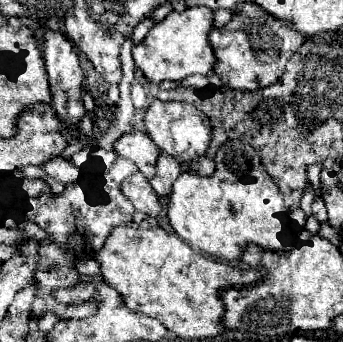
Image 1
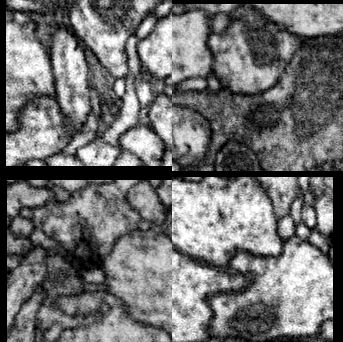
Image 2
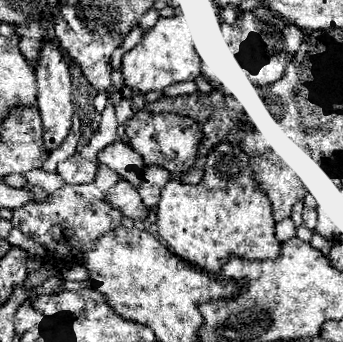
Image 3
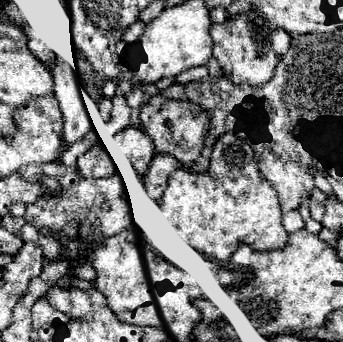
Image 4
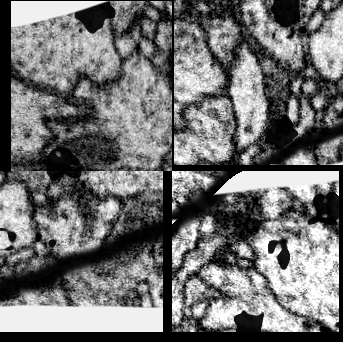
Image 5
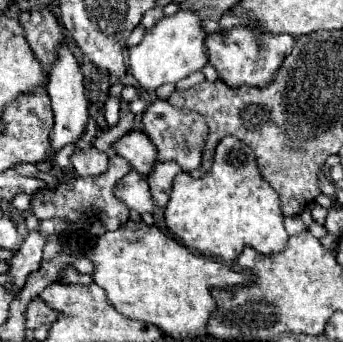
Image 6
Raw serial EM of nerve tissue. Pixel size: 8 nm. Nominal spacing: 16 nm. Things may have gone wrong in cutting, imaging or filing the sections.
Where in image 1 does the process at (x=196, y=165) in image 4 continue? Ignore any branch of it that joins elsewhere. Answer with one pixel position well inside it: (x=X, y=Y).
(x=297, y=123)

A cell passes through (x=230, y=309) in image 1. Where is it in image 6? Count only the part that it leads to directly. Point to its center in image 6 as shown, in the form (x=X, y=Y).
(x=295, y=292)

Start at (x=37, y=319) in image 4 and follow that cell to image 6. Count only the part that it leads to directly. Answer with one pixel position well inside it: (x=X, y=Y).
(x=38, y=314)

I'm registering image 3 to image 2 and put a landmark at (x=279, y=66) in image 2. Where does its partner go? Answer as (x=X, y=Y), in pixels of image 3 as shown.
(x=286, y=58)

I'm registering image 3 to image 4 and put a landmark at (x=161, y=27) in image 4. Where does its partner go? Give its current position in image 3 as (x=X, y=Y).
(x=154, y=38)

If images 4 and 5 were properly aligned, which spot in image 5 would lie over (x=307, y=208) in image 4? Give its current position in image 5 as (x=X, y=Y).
(x=139, y=26)

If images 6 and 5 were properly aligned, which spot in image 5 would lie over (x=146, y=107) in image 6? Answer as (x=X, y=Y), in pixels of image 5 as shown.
(x=327, y=104)

